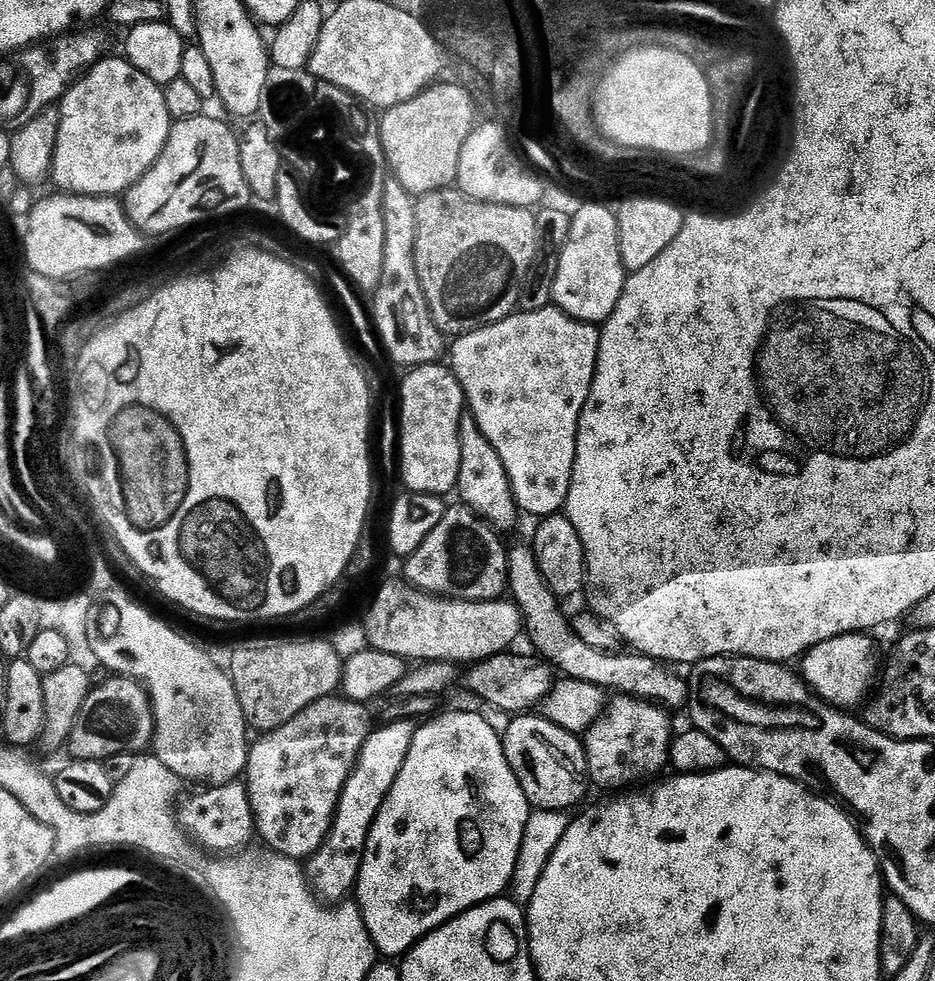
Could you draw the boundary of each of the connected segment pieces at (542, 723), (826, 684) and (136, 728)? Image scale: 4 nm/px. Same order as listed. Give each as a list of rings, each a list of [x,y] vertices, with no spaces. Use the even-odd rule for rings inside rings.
[[[520,714],[509,722],[509,729],[502,736],[504,753],[526,794],[529,805],[542,812],[568,812],[590,789],[588,759],[579,735],[554,726],[554,722],[540,714]]]
[[[852,633],[827,639],[812,647],[801,659],[801,679],[824,703],[841,710],[852,710],[864,698],[867,699],[868,690],[875,676],[876,679],[878,676],[880,665],[878,666],[876,646],[872,638],[867,633]]]
[[[113,675],[105,684],[97,683],[89,692],[86,702],[82,702],[82,710],[78,710],[78,718],[70,730],[66,741],[69,757],[72,760],[107,760],[119,752],[131,752],[149,743],[152,738],[152,704],[148,701],[148,693],[136,681],[127,676]]]

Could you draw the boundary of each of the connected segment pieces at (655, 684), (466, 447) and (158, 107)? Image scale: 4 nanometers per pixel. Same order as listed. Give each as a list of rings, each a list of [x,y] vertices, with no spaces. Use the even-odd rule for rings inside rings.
[[[527,543],[516,544],[513,546],[513,548],[511,545],[511,547],[507,549],[507,553],[508,553],[507,591],[510,593],[510,599],[512,603],[515,604],[516,607],[519,608],[520,610],[520,615],[522,617],[523,631],[526,633],[526,636],[529,636],[529,638],[532,639],[533,646],[537,648],[537,649],[536,648],[533,648],[533,649],[535,649],[535,651],[539,653],[539,655],[543,657],[543,659],[547,660],[548,663],[551,664],[553,668],[556,669],[557,673],[559,673],[561,677],[567,678],[569,680],[577,680],[578,682],[590,682],[594,686],[598,686],[599,688],[604,689],[605,693],[619,694],[621,696],[631,696],[633,700],[648,700],[649,702],[651,702],[651,704],[661,705],[665,709],[668,709],[668,710],[673,710],[672,708],[683,709],[685,705],[687,705],[688,682],[687,682],[687,679],[685,679],[683,675],[680,677],[679,674],[676,673],[679,671],[673,670],[671,667],[669,667],[669,665],[661,661],[655,660],[654,658],[650,658],[649,656],[639,655],[631,650],[623,650],[624,652],[603,652],[603,650],[601,649],[602,647],[600,646],[588,645],[586,642],[582,640],[582,638],[578,636],[578,634],[574,632],[574,630],[572,629],[569,617],[567,615],[564,617],[564,612],[562,609],[560,609],[561,601],[558,599],[557,596],[555,596],[555,594],[552,593],[552,591],[550,590],[550,586],[546,586],[546,578],[542,578],[542,570],[538,570],[538,562],[536,561],[536,556],[534,555],[534,553],[532,553],[531,547],[529,547]]]
[[[466,414],[460,419],[460,449],[462,462],[458,470],[456,488],[464,499],[461,501],[477,516],[487,520],[497,529],[510,527],[515,522],[516,516],[518,517],[518,509],[510,486],[510,478],[506,474],[506,466],[502,466],[502,458],[498,458],[498,450],[490,446],[486,434],[482,434],[471,414]]]
[[[101,58],[87,69],[75,82],[68,85],[68,91],[60,97],[58,107],[60,110],[60,125],[58,126],[58,136],[56,145],[54,146],[54,154],[50,171],[50,180],[57,184],[59,191],[64,194],[73,196],[111,196],[119,197],[121,194],[127,193],[128,189],[148,173],[154,166],[154,162],[158,162],[158,158],[162,154],[162,150],[166,146],[166,142],[170,138],[170,130],[173,126],[172,115],[170,110],[166,110],[166,100],[164,98],[164,89],[161,85],[154,83],[150,78],[146,78],[146,74],[142,74],[142,70],[135,68],[126,58],[120,60],[107,60]]]

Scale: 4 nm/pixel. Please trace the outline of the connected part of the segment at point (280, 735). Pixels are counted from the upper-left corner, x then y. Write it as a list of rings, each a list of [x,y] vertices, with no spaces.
[[[340,694],[323,696],[318,702],[306,706],[290,722],[272,732],[263,733],[260,740],[253,739],[248,750],[246,783],[251,794],[252,809],[256,814],[256,828],[271,851],[288,856],[291,860],[307,861],[322,846],[332,828],[332,819],[339,804],[343,787],[350,778],[363,744],[374,728],[374,723],[363,703],[349,700]]]

